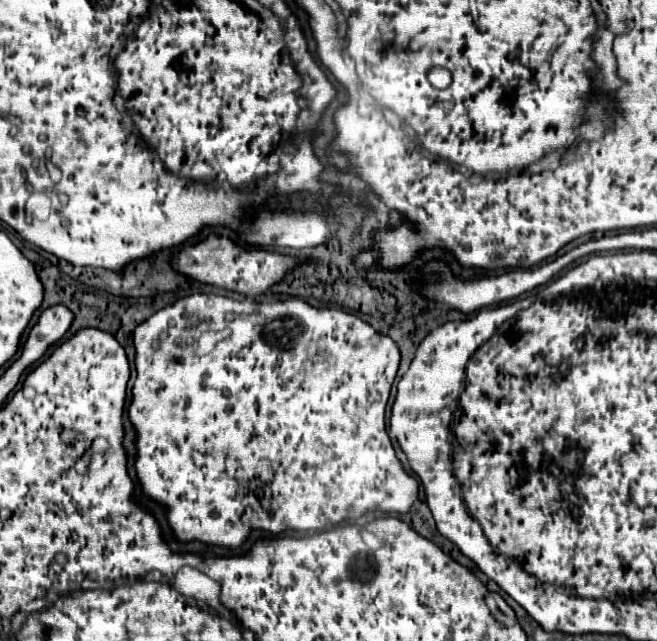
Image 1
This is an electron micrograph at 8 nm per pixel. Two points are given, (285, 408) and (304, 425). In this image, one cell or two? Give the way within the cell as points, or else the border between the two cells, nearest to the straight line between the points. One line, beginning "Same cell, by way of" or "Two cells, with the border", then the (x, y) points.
Same cell, by way of (291, 419)

